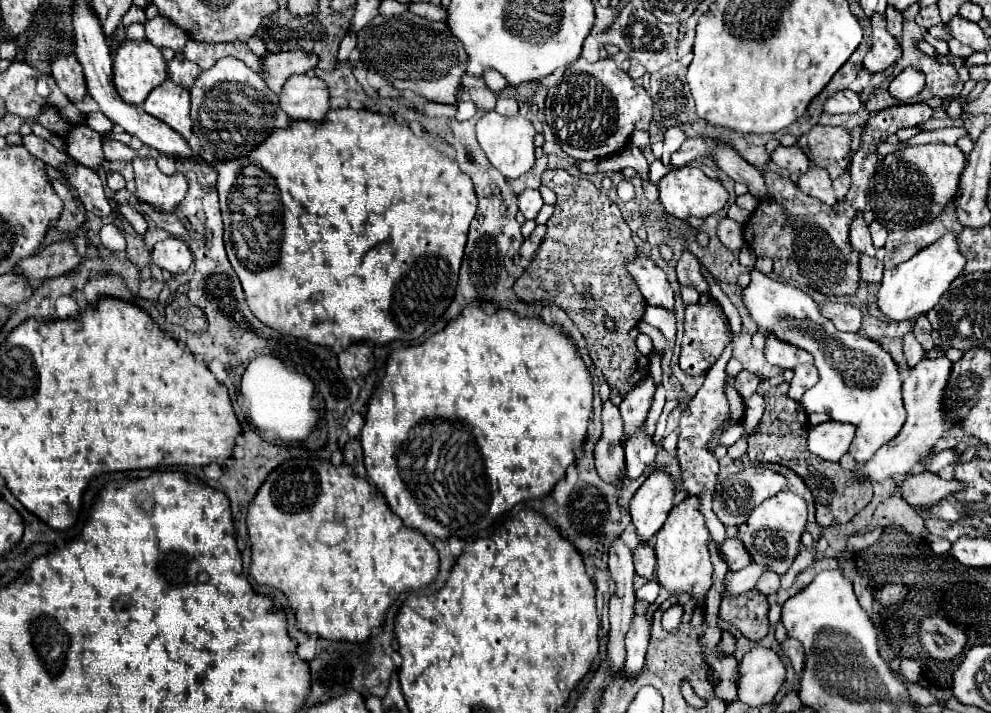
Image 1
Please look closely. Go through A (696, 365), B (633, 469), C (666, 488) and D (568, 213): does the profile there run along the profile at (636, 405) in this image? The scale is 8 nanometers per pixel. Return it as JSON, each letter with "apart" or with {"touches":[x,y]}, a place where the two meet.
{"A":"apart","B":{"touches":[632,435]},"C":"apart","D":{"touches":[634,386]}}

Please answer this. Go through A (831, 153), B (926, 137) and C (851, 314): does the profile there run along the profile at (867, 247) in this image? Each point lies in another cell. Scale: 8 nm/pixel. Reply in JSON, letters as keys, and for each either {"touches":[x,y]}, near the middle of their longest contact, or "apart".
{"A":"apart","B":"apart","C":"apart"}

